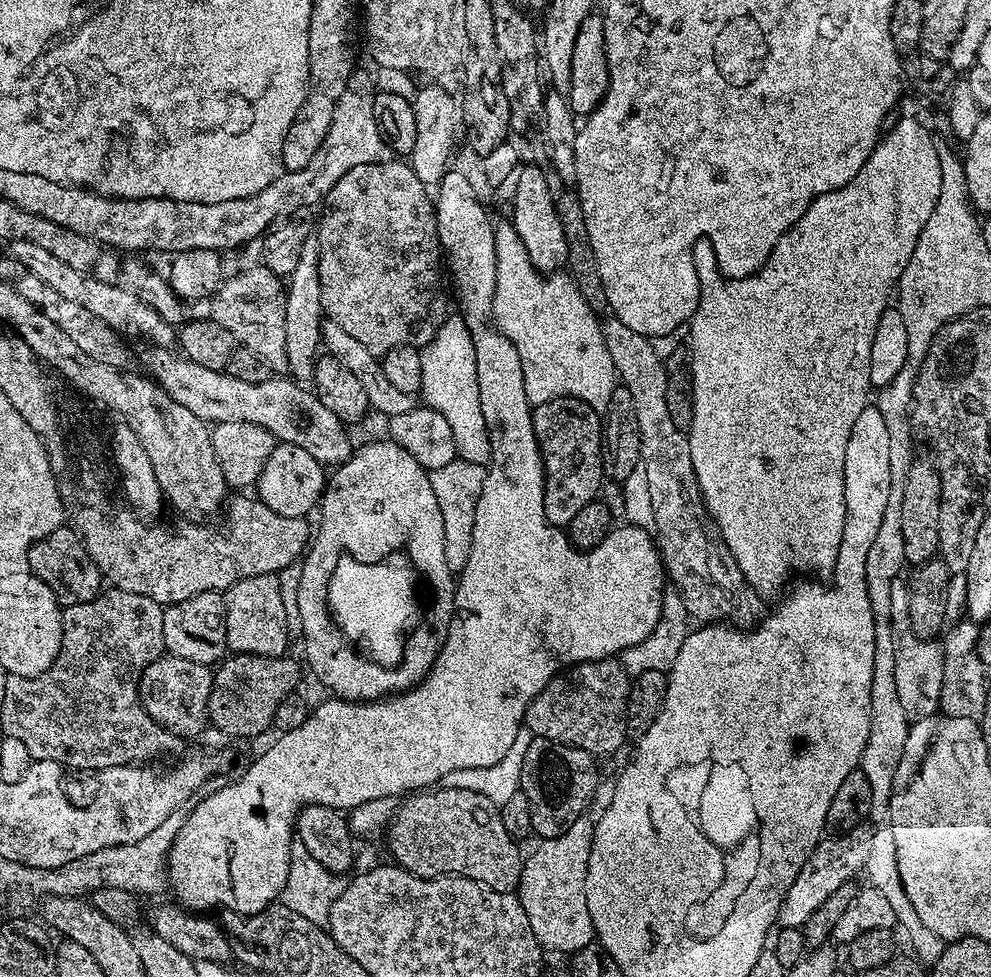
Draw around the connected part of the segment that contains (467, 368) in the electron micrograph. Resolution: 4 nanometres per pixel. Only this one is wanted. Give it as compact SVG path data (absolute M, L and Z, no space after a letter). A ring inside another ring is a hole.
M459 315L452 316L432 336L432 341L418 352L422 364L422 382L419 395L424 396L427 407L438 410L446 418L454 434L454 446L459 459L487 465L492 455L488 442L488 427L484 421L480 390L476 381L476 355L472 345L472 333Z

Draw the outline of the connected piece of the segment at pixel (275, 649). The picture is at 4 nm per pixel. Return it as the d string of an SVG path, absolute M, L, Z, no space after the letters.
M258 574L250 578L242 578L236 584L231 584L226 590L226 599L224 602L224 609L228 617L226 618L226 638L228 639L228 652L235 654L241 652L242 654L254 654L255 656L283 656L289 651L290 641L288 638L288 631L286 630L286 610L282 606L282 590L280 589L280 578L276 574Z

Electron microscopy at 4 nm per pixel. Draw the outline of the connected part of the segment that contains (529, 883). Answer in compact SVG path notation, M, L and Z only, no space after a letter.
M581 814L560 836L541 839L540 845L529 856L527 853L520 869L520 905L526 910L534 938L538 938L541 948L549 953L574 954L593 943L592 919L586 906L586 870L590 862L593 827L593 821Z

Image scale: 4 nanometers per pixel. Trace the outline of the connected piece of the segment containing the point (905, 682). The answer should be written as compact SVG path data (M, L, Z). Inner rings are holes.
M896 579L892 584L892 615L896 617L892 622L892 637L894 638L894 682L898 686L898 699L908 711L909 717L937 715L942 694L942 658L944 649L935 639L915 636L912 633L912 623L906 618L908 615L908 590L903 579Z

